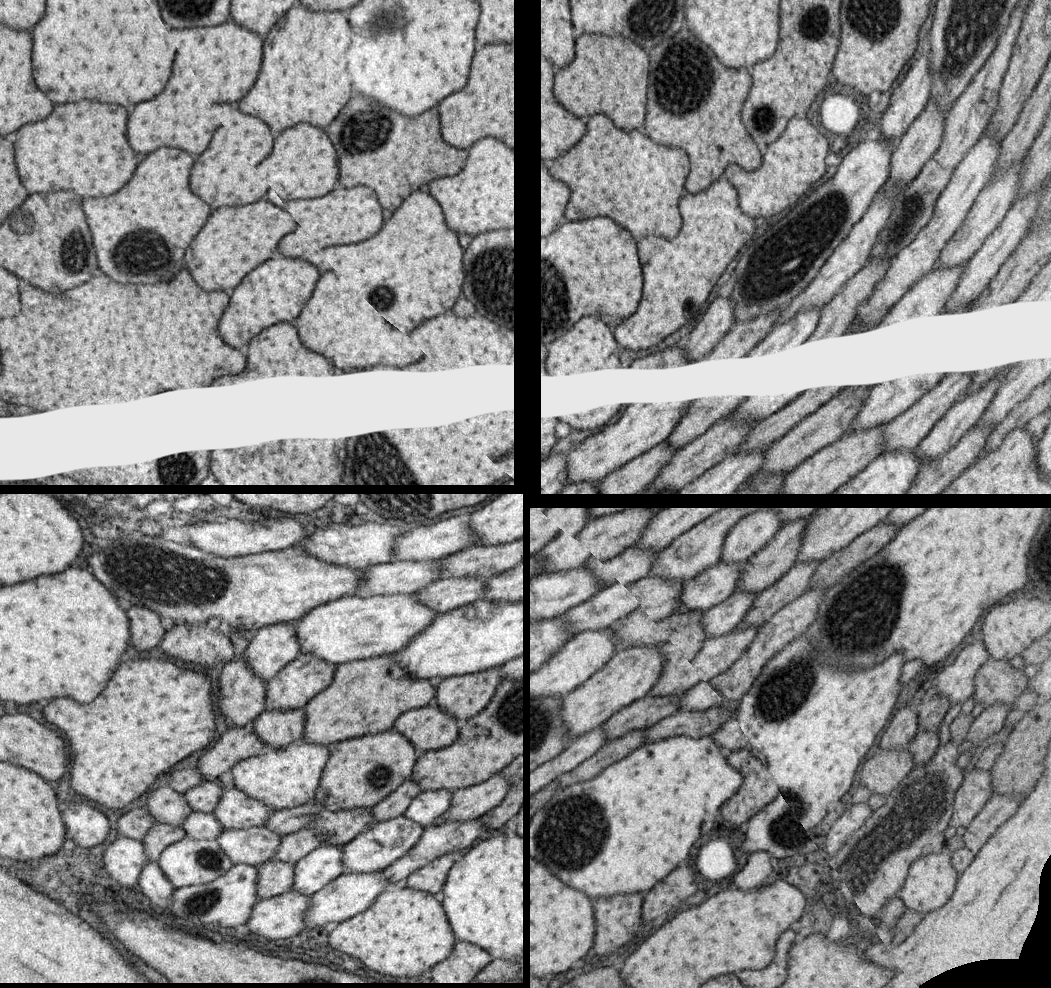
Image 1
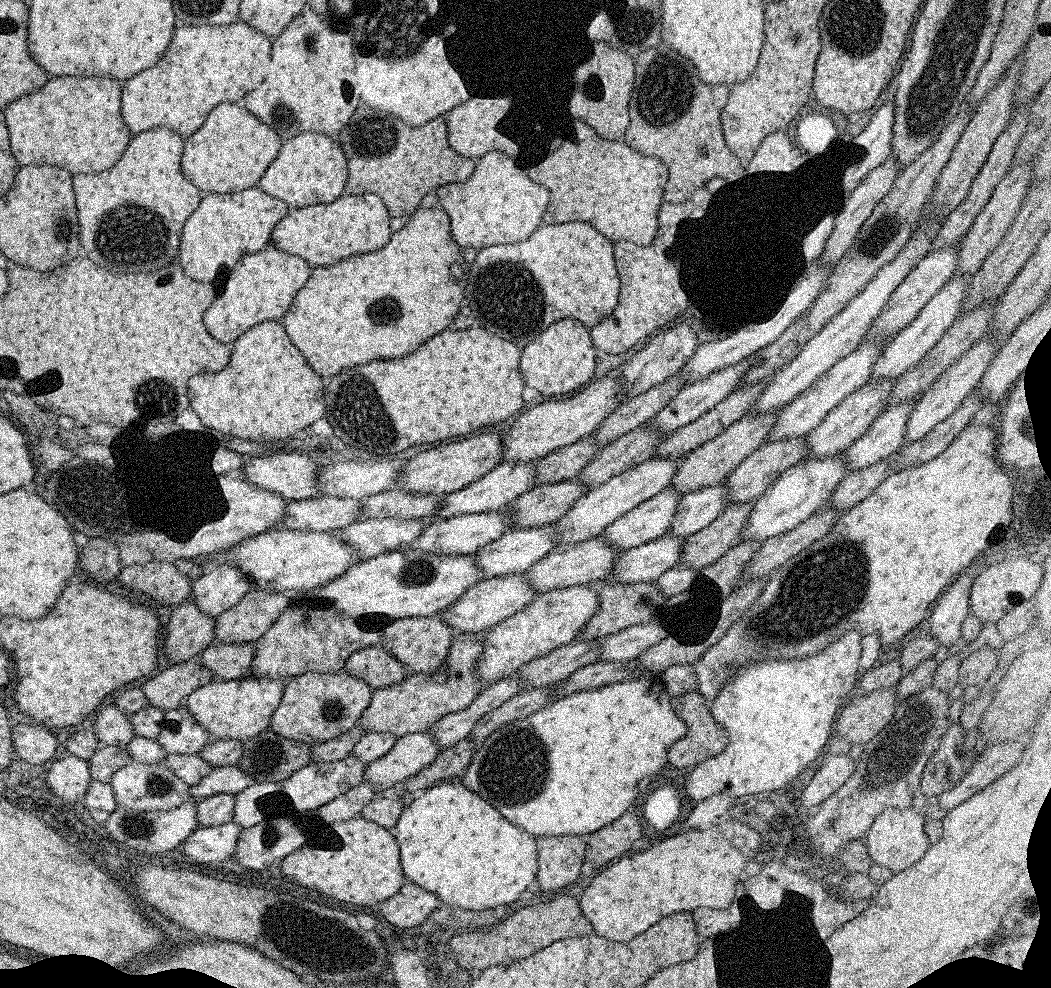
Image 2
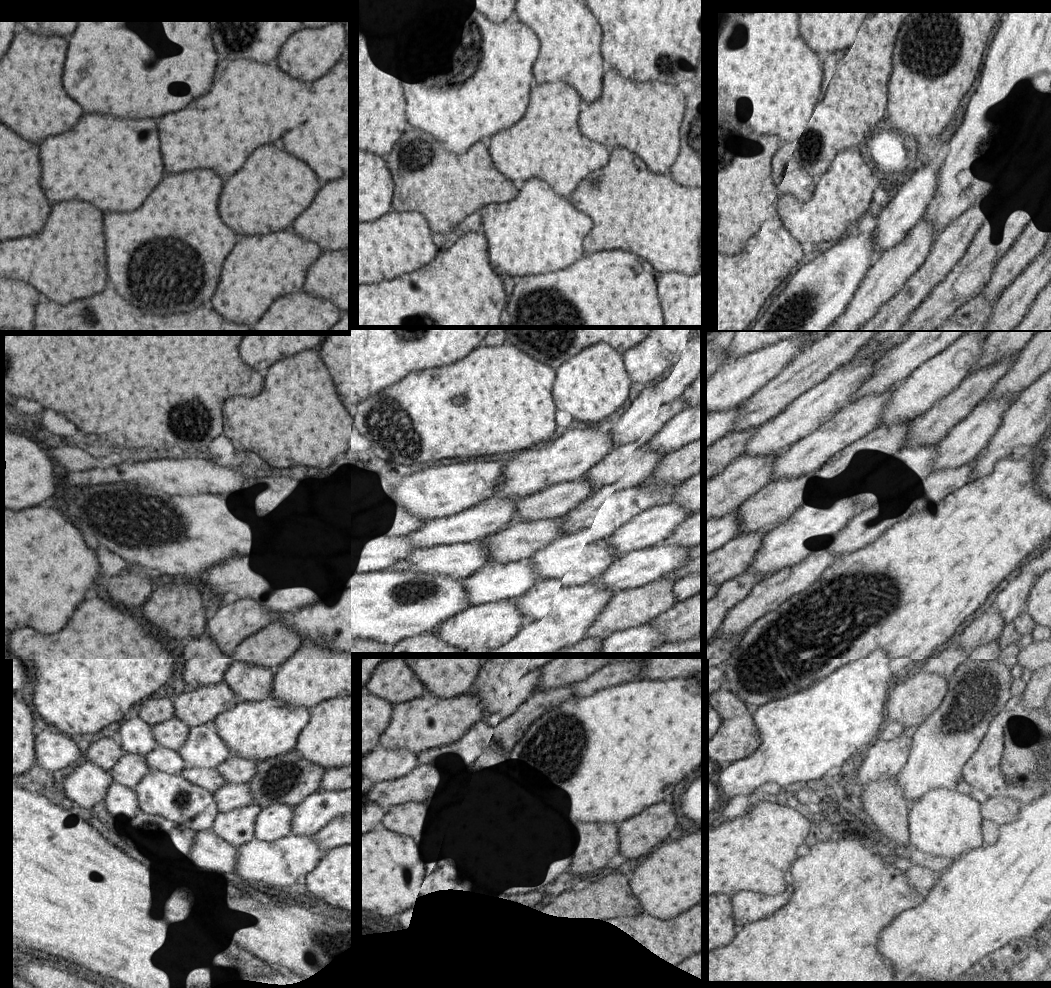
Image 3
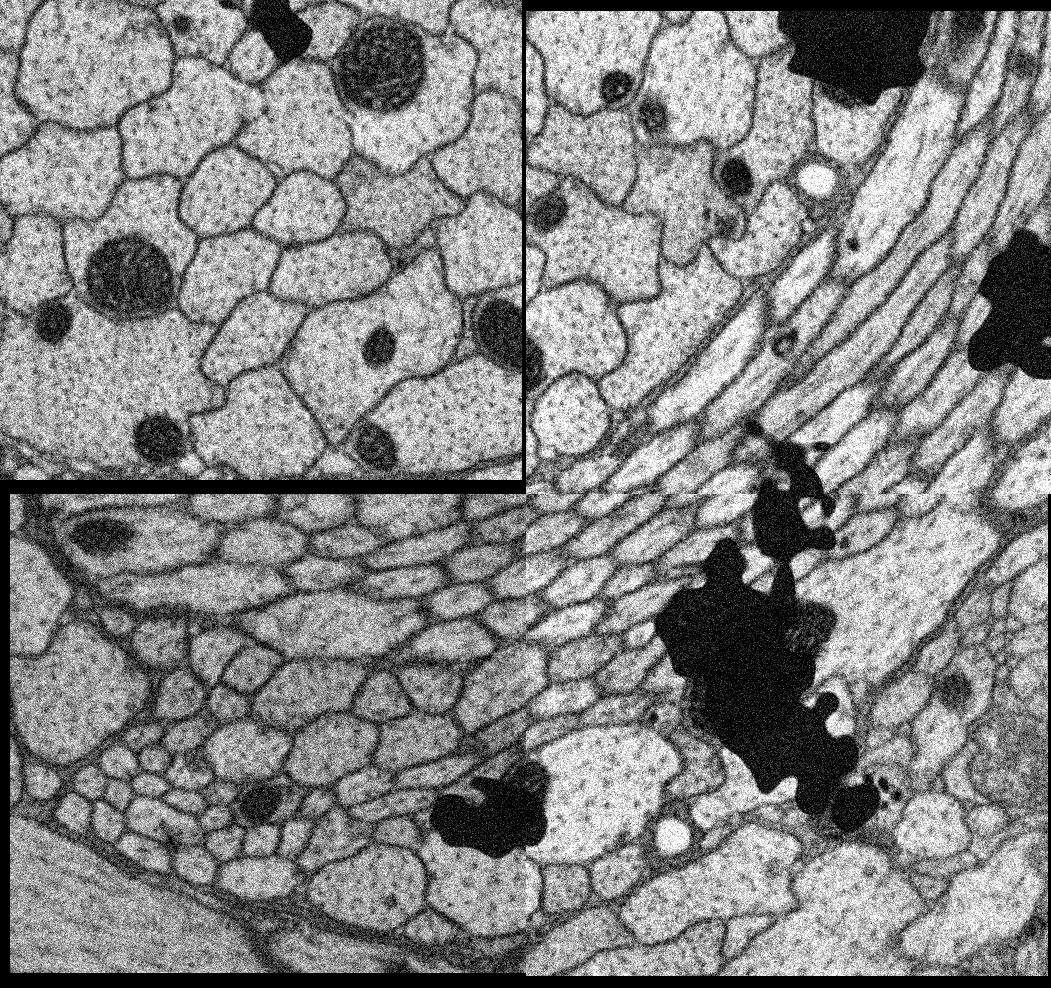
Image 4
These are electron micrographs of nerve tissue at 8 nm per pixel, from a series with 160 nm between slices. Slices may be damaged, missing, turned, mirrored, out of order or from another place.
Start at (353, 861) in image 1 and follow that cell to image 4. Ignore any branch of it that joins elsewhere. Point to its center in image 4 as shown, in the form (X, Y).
(294, 834)

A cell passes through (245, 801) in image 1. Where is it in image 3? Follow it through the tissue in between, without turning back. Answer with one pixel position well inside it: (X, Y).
(203, 749)

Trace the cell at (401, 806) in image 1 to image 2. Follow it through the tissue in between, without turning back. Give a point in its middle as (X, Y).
(337, 749)

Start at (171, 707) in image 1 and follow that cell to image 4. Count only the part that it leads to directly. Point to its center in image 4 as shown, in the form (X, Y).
(64, 704)

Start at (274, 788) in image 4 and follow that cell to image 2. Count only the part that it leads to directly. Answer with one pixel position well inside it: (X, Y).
(269, 759)

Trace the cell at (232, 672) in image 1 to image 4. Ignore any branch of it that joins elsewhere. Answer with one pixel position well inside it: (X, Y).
(179, 696)

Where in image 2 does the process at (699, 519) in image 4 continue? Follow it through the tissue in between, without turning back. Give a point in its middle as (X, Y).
(798, 419)

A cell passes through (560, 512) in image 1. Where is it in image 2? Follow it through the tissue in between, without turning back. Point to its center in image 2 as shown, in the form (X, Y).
(500, 486)

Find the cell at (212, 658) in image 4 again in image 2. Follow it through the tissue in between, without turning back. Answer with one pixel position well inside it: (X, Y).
(214, 593)

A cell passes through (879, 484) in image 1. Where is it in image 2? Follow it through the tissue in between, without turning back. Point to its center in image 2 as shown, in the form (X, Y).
(797, 493)

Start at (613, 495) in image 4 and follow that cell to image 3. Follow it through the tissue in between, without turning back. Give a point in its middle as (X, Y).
(691, 424)

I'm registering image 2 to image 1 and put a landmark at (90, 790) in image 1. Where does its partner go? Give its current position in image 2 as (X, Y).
(53, 708)

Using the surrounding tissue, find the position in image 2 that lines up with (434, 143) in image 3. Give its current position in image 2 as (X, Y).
(383, 130)

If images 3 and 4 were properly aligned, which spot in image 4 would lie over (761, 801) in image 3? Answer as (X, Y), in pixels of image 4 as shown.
(743, 825)

